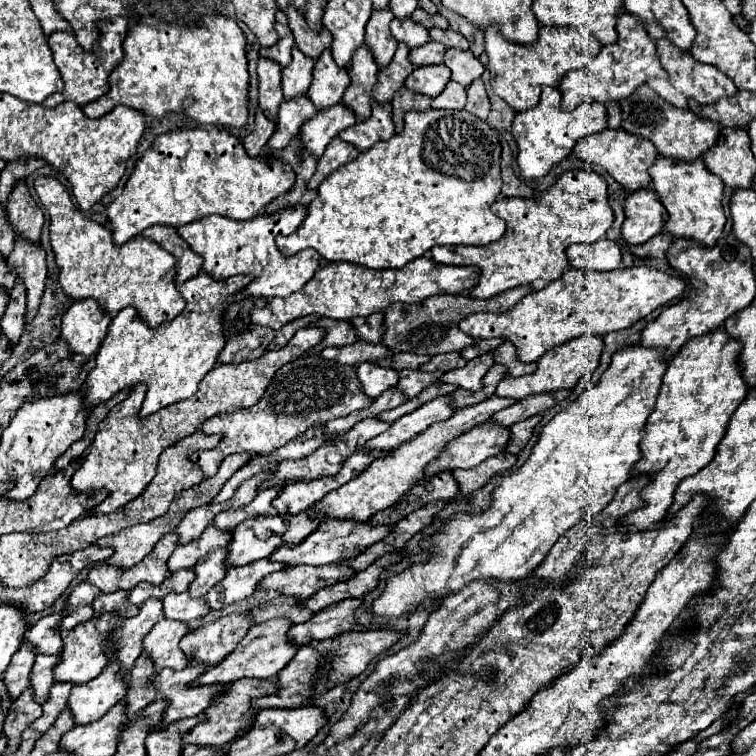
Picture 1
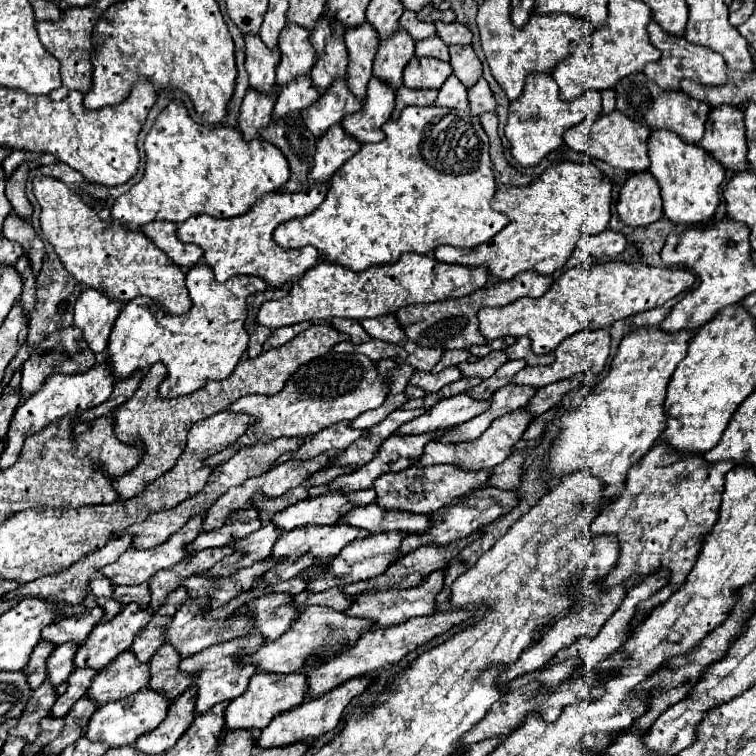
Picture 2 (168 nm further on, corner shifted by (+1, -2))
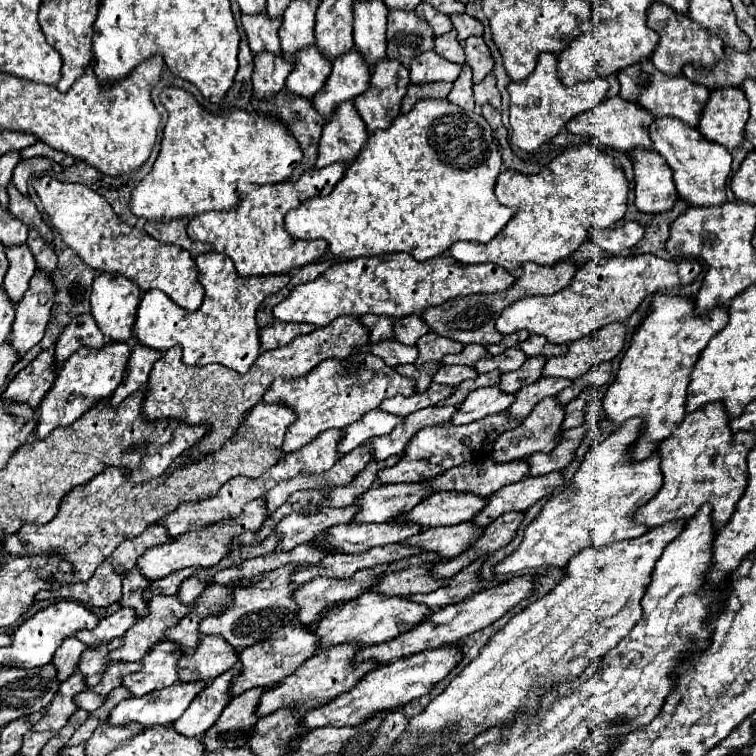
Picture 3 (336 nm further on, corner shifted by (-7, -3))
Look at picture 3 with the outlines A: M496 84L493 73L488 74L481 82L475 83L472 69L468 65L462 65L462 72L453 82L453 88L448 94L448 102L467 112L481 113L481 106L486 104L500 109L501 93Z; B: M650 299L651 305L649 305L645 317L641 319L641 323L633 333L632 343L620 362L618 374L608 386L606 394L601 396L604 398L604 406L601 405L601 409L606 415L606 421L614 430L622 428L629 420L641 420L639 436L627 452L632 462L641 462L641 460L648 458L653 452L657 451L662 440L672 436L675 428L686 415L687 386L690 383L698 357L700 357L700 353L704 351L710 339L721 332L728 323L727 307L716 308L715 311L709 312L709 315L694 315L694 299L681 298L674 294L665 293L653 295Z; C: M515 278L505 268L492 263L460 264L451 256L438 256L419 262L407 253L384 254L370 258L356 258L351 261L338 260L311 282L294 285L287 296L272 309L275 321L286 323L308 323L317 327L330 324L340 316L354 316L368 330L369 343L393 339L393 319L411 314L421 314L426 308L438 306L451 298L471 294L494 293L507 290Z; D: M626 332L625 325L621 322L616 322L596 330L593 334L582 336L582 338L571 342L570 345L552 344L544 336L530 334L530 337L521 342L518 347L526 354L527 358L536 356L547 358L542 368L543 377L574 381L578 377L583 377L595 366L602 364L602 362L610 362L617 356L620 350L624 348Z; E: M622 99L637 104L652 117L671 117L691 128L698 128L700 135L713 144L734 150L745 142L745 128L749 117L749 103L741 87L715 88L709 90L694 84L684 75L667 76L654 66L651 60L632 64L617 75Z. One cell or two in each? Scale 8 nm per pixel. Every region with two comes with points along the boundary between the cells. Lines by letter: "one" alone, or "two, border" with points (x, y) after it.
A: two, border (474, 82), (472, 90), (475, 110)
B: one
C: two, border (356, 318), (365, 313), (373, 313), (388, 315), (392, 319)
D: two, border (569, 345), (568, 350), (563, 356), (557, 355), (547, 359)
E: two, border (711, 91), (703, 107), (697, 127)

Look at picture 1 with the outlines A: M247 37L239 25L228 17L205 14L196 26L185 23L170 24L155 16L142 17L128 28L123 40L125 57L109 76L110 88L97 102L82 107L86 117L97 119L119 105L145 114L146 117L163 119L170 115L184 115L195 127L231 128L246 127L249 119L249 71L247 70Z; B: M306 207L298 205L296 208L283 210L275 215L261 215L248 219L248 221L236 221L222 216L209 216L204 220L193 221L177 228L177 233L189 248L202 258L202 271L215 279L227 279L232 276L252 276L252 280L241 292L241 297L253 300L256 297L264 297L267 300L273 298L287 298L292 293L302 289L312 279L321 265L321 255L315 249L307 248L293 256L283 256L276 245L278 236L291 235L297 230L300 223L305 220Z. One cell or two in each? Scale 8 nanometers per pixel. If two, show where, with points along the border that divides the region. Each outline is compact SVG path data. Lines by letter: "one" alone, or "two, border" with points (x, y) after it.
A: one
B: one

